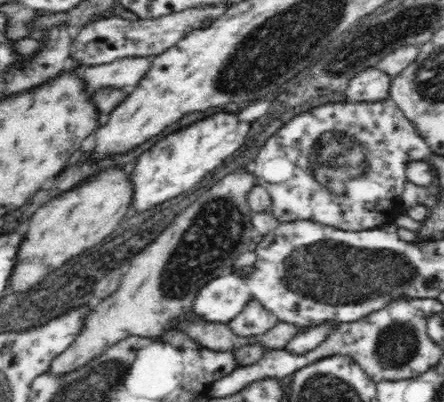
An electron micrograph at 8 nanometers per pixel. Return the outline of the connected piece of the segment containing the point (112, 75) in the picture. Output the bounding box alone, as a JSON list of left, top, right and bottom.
[79,57,150,93]

